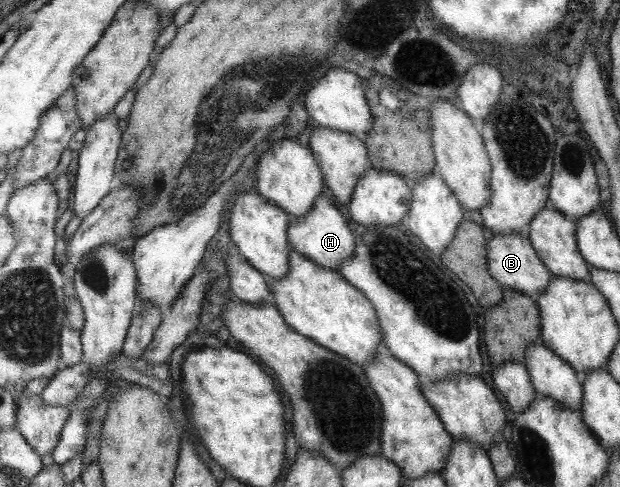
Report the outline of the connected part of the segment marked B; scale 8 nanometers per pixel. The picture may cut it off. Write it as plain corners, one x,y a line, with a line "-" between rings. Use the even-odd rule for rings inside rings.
516,232
503,234
488,234
485,242
486,257
488,258
489,274
500,286
517,290
530,298
537,298
542,290
548,288
551,274
545,270
545,265
539,256
535,256
529,242

